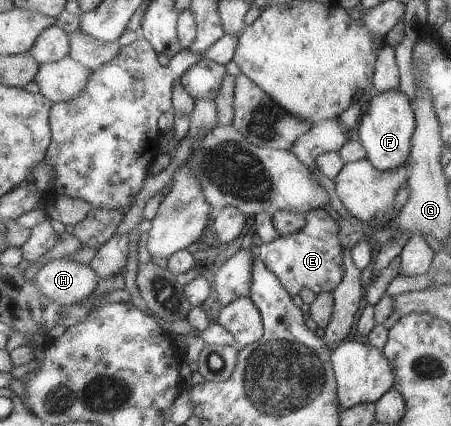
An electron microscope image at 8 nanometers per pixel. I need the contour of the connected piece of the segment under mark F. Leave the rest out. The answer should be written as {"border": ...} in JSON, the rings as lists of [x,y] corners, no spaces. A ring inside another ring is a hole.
{"border":[[[389,89],[370,98],[368,107],[361,112],[358,129],[358,137],[366,148],[367,158],[379,171],[393,170],[410,161],[415,113],[411,99],[402,90]]]}

